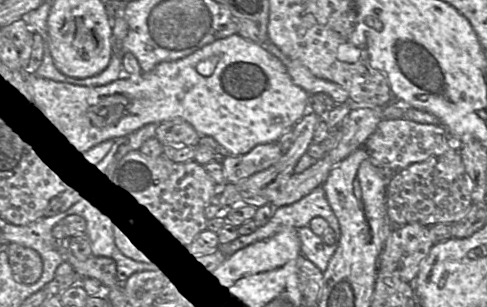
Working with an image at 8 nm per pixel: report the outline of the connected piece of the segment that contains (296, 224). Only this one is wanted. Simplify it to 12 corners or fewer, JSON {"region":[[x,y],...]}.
{"region":[[318,186],[300,200],[276,208],[268,223],[219,250],[231,256],[279,232],[322,217],[341,233],[338,219]]}

